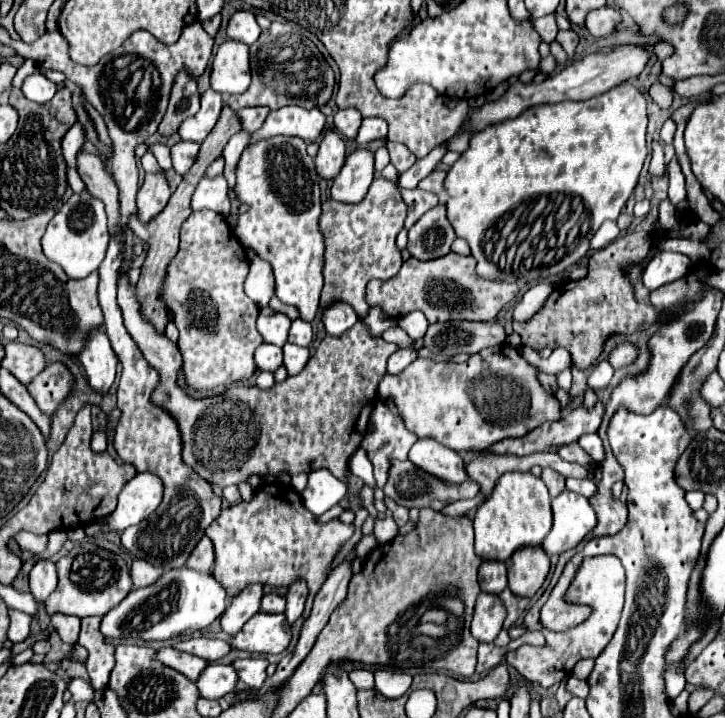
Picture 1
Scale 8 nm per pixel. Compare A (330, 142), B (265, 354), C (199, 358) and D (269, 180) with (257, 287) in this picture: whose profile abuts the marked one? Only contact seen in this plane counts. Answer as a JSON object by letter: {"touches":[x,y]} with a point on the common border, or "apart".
{"A":"apart","B":"apart","C":{"touches":[246,279]},"D":{"touches":[267,263]}}

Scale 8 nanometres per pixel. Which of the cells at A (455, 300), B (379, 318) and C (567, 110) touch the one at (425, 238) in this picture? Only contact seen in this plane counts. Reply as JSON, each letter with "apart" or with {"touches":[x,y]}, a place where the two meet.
{"A":{"touches":[431,258]},"B":"apart","C":{"touches":[449,220]}}

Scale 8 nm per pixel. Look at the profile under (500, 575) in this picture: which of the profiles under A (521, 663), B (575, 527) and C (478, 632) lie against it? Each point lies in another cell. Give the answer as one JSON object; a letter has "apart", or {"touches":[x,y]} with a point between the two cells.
{"A":"apart","B":"apart","C":{"touches":[490,592]}}

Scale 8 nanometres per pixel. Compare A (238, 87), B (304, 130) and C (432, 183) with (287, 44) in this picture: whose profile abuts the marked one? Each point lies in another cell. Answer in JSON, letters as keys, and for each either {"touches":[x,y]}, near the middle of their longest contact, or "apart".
{"A":{"touches":[248,87]},"B":{"touches":[297,105]},"C":"apart"}

